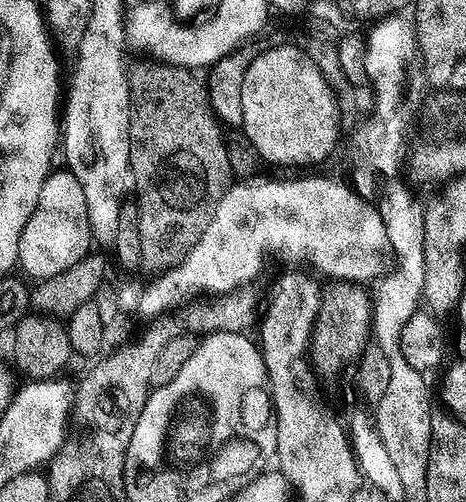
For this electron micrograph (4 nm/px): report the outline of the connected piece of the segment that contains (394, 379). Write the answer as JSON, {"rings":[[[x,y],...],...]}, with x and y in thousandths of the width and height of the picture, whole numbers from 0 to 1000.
{"rings":[[[841,697],[835,709],[835,753],[826,761],[824,781],[800,803],[803,833],[798,831],[798,851],[805,867],[813,875],[826,908],[852,942],[863,946],[858,936],[858,908],[867,908],[871,892],[880,900],[880,888],[888,892],[897,880],[914,880],[921,873],[931,821],[923,817],[923,797],[918,793],[918,769],[910,757],[908,739],[884,733],[867,719],[861,699]]]}

